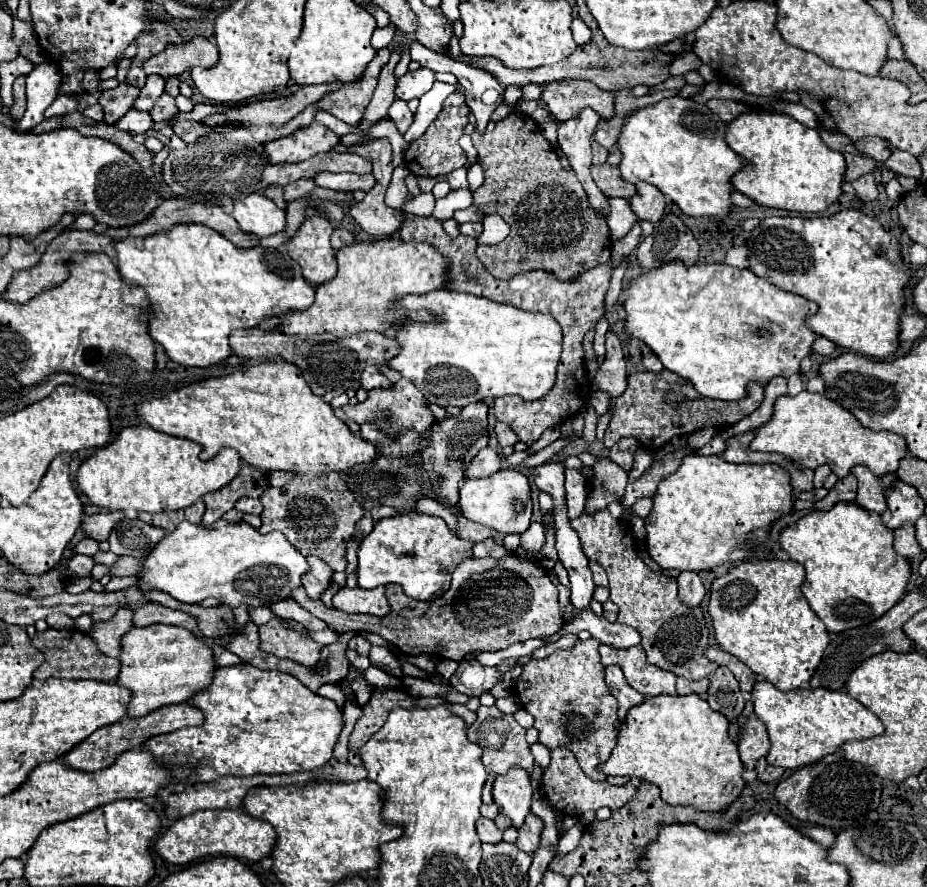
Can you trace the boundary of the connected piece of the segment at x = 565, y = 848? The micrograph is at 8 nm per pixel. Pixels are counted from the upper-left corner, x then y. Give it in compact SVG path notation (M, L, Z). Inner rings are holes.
M577 823L577 825L573 825L569 831L565 831L565 833L561 835L561 839L559 839L559 849L557 849L557 853L565 855L565 853L573 851L573 849L577 847L579 839L581 839L581 833L583 833L583 825L581 825L581 823Z

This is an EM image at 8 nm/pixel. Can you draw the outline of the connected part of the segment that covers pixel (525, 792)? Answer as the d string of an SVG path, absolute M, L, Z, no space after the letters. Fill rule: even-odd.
M513 767L513 771L495 777L493 781L493 801L499 811L507 815L513 827L521 827L531 809L531 783L529 775L521 771L521 767Z

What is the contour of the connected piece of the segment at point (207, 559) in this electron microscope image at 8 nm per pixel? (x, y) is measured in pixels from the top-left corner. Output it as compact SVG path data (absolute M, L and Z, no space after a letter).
M225 519L215 521L213 525L193 525L193 523L179 523L179 527L165 535L161 543L151 551L151 555L145 559L143 569L137 573L141 577L141 591L149 589L161 589L183 603L201 603L207 597L215 597L227 607L269 607L277 601L289 599L291 593L301 587L301 577L309 571L307 559L285 539L281 531L271 531L267 535L261 535L255 527L251 527L245 521L231 523Z

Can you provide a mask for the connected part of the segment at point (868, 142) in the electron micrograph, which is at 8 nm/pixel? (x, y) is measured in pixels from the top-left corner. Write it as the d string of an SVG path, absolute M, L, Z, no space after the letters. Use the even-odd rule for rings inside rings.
M861 137L853 145L857 147L857 151L873 157L875 161L885 161L891 155L891 151L885 147L885 141L881 137Z

